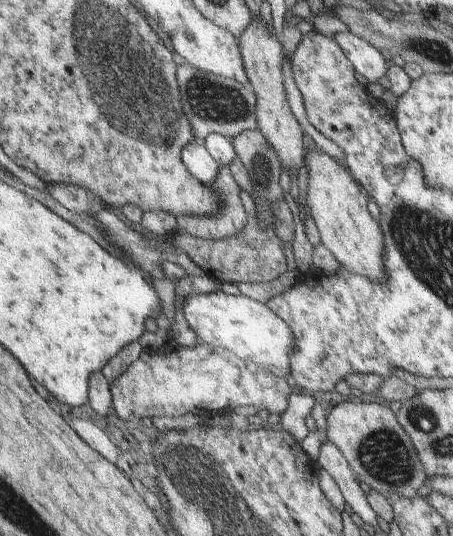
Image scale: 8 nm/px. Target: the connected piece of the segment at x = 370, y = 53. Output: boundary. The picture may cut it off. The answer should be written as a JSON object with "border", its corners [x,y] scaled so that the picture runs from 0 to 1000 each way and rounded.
{"border":[[[768,56],[744,60],[733,69],[742,69],[746,88],[757,91],[757,99],[784,121],[786,138],[804,142],[812,157],[830,155],[854,132],[859,118],[839,103],[837,93],[806,75],[781,67]]]}

